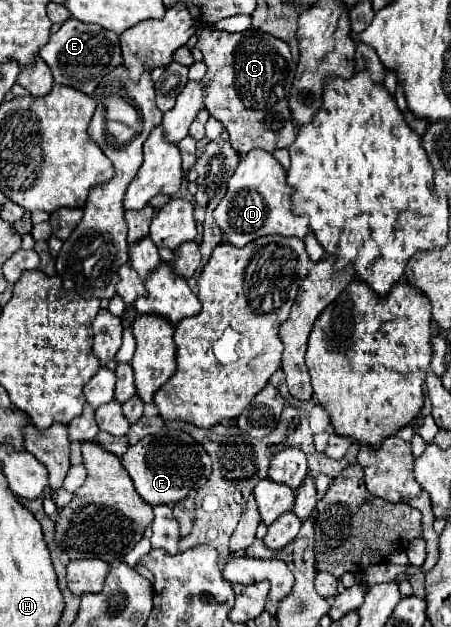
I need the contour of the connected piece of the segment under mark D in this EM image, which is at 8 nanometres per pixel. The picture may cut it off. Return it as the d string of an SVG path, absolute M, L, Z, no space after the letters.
M250 151L240 157L234 175L228 181L228 191L222 203L214 211L216 223L224 231L228 243L234 247L244 247L252 239L264 235L284 235L284 237L304 237L308 233L308 217L298 217L292 213L292 187L286 181L286 169L268 151Z

